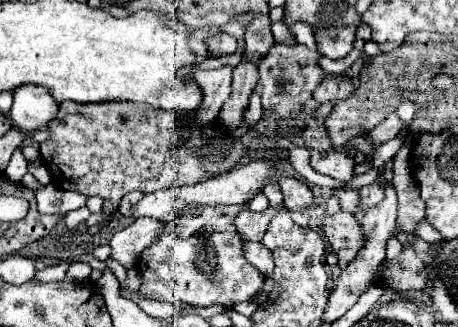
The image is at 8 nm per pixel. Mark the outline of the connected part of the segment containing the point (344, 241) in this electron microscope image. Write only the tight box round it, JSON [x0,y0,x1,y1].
[323,211,365,269]

